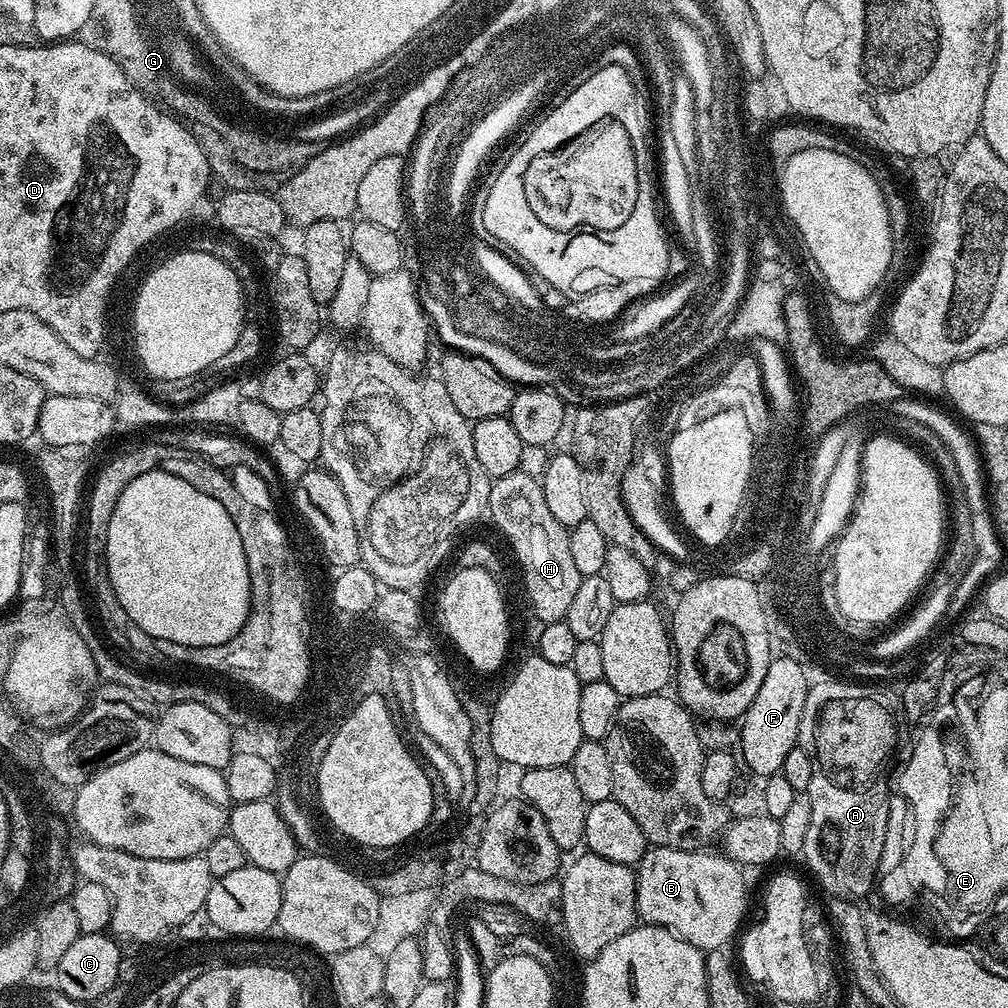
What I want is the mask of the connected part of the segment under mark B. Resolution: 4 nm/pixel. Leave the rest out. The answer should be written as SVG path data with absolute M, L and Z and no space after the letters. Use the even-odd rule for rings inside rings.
M655 846L649 847L648 851L644 853L644 857L640 859L638 867L635 869L636 873L636 914L643 923L657 924L659 928L669 928L676 936L680 936L686 942L693 944L695 948L707 950L710 948L723 948L729 942L728 939L735 934L740 928L740 923L744 920L744 911L748 908L748 892L744 889L744 876L741 865L736 861L728 859L723 854L708 852L712 850L693 850L687 852L681 848L657 848Z

